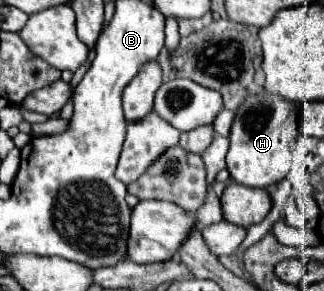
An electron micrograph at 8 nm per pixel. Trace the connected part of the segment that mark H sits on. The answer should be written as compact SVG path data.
M270 92L246 96L238 106L230 128L230 150L226 154L226 166L232 180L252 188L266 188L282 180L290 170L292 142L298 134L298 106L294 102Z

